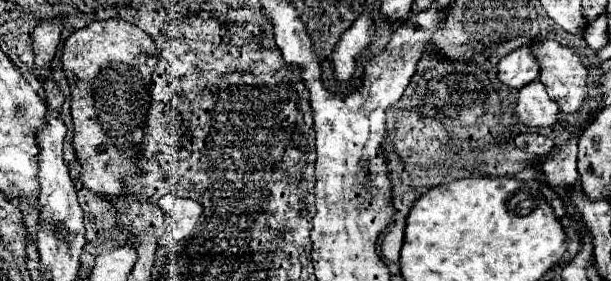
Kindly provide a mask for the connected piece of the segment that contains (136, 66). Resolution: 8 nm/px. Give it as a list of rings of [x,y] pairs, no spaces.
[[[122,18],[92,22],[64,42],[62,66],[72,78],[72,146],[76,160],[82,164],[80,180],[102,198],[118,196],[122,188],[134,188],[136,156],[140,154],[150,108],[150,76],[156,64],[154,40]]]

